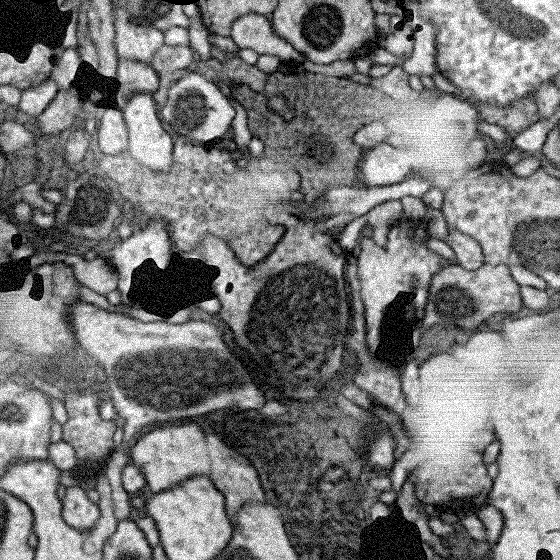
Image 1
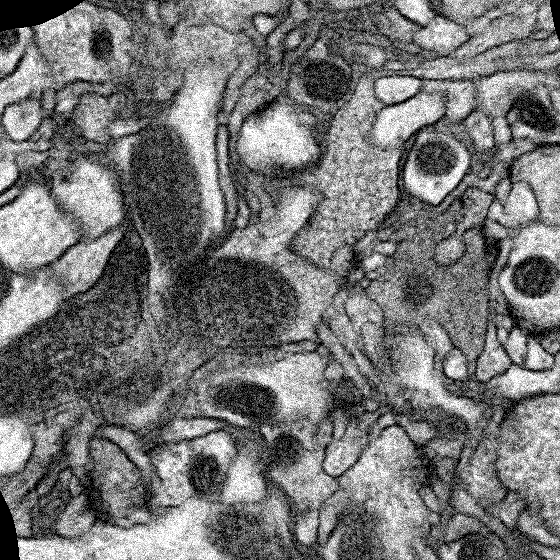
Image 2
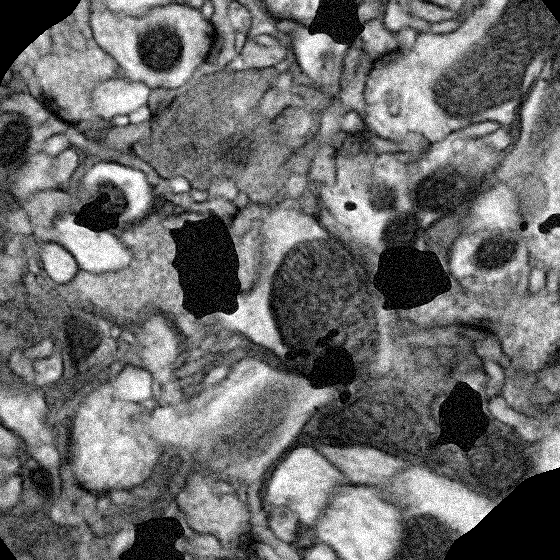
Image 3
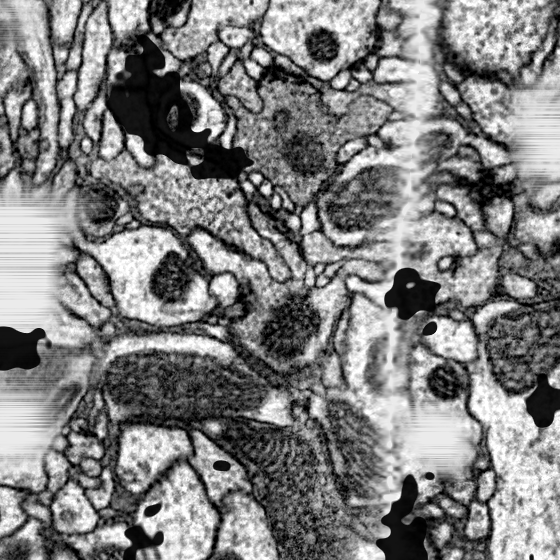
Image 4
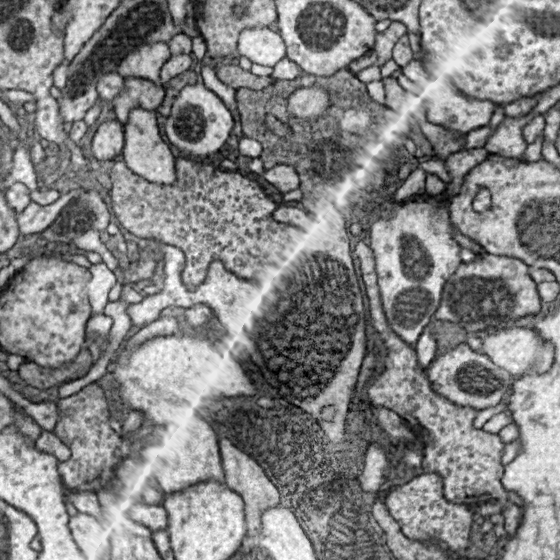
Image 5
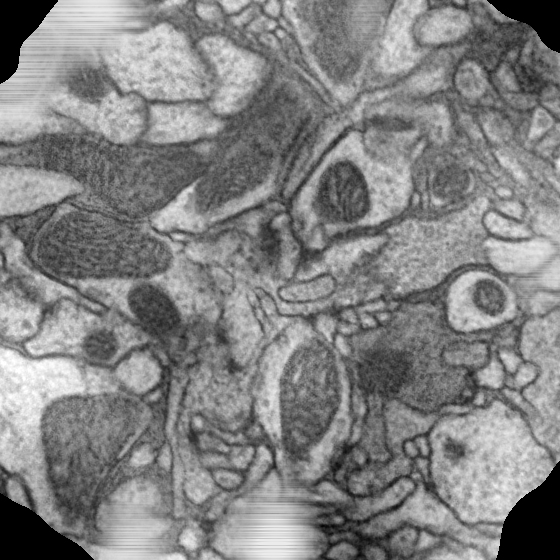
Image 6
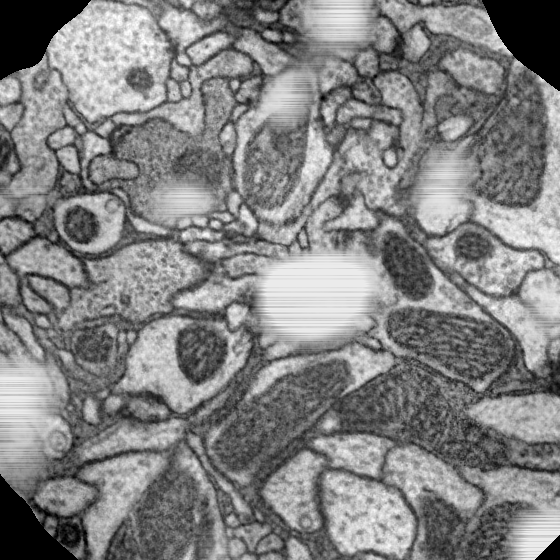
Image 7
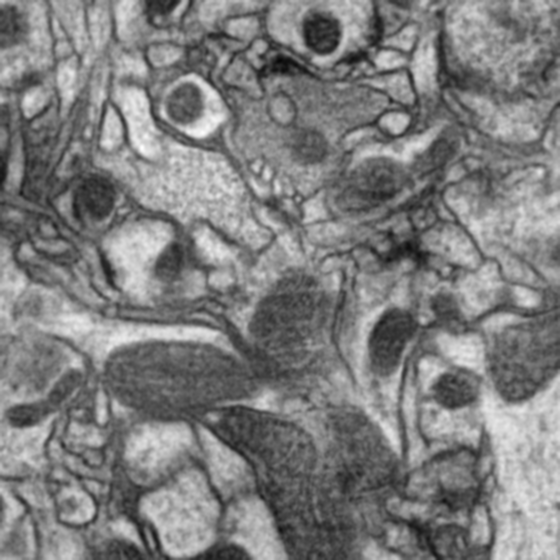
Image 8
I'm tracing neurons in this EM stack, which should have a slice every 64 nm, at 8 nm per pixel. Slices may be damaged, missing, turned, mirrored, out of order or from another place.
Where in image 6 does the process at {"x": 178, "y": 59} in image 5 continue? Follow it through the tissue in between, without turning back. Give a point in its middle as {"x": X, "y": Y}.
{"x": 541, "y": 301}

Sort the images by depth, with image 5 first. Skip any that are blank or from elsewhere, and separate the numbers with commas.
5, 3, 1, 2, 8, 4, 7, 6

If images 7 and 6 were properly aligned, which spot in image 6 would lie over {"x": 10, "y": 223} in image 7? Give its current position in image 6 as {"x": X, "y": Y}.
{"x": 556, "y": 285}

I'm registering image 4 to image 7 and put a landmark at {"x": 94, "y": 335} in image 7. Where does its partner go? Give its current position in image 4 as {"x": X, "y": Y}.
{"x": 110, "y": 197}

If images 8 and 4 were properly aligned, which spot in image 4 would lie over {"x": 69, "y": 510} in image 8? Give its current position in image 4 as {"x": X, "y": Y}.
{"x": 69, "y": 520}

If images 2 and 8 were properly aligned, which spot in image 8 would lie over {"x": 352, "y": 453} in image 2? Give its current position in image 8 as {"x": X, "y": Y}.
{"x": 463, "y": 240}

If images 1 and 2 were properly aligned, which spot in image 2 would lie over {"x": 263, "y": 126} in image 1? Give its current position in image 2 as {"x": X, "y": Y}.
{"x": 429, "y": 236}

